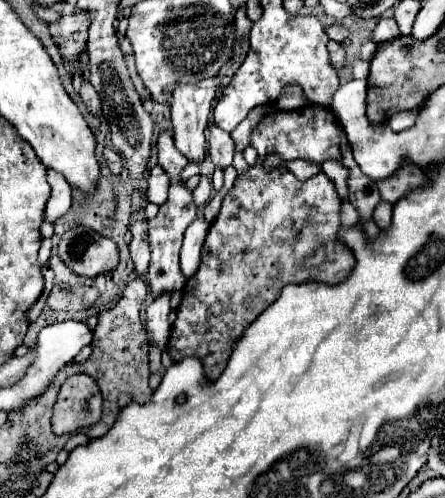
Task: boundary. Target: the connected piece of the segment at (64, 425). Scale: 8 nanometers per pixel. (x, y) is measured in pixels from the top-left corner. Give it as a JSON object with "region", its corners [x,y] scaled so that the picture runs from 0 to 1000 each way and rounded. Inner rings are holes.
{"region":[[[196,751],[155,755],[119,815],[119,867],[160,871],[178,859],[204,855],[227,839],[227,787],[209,759]]]}

